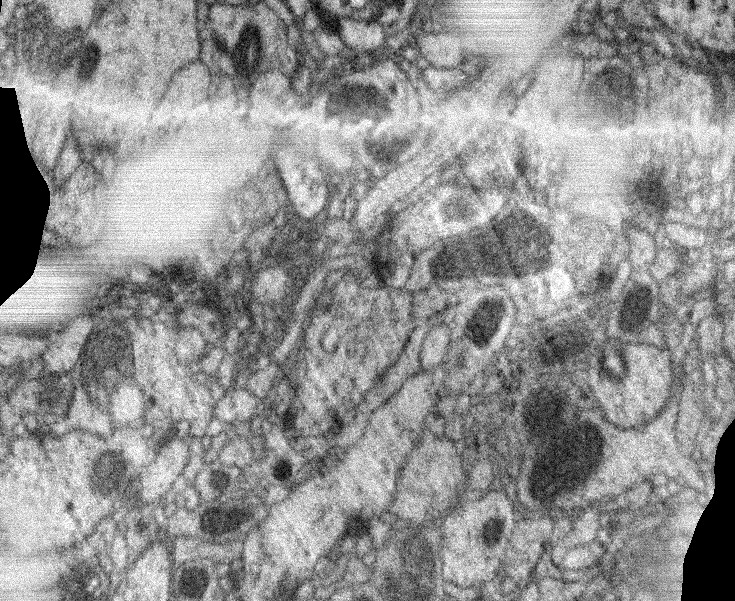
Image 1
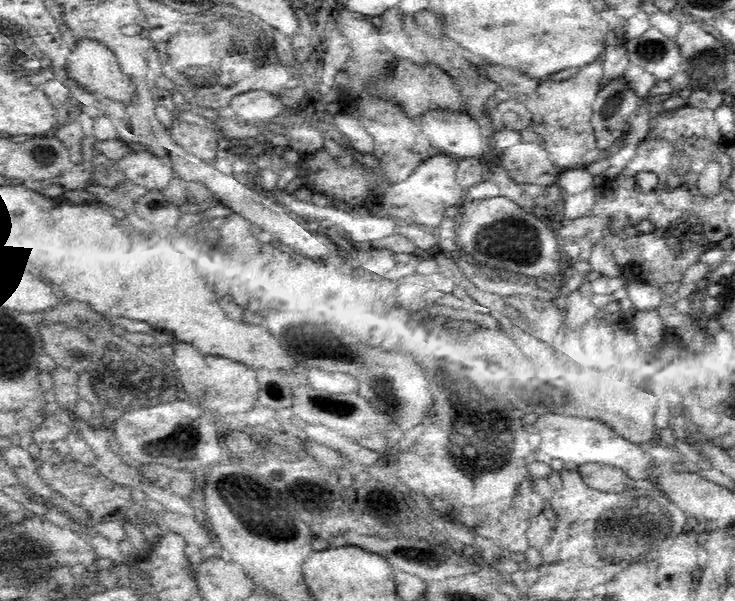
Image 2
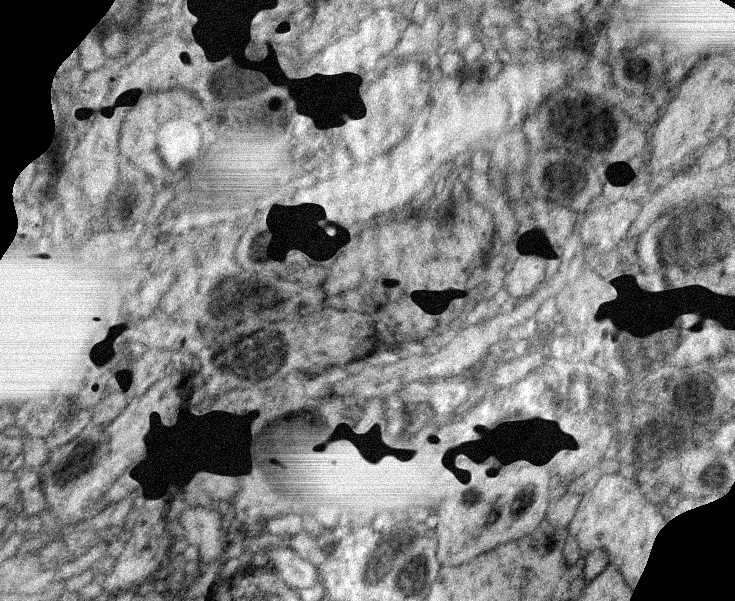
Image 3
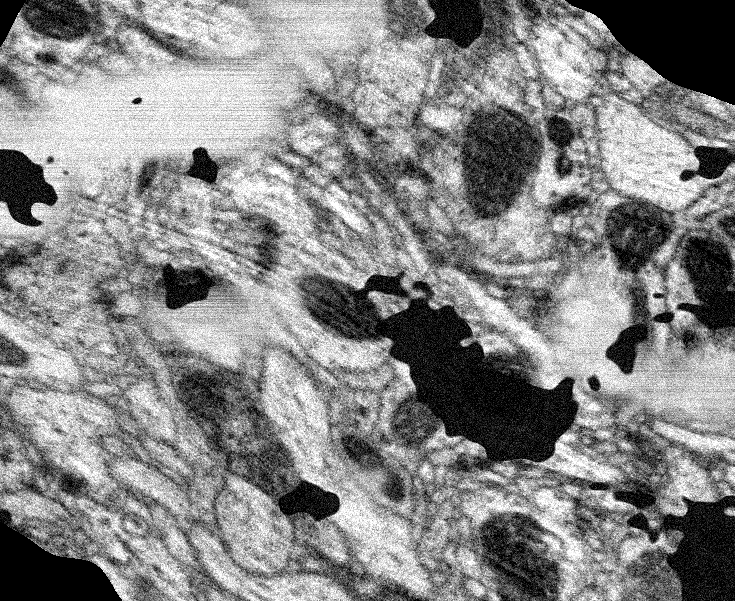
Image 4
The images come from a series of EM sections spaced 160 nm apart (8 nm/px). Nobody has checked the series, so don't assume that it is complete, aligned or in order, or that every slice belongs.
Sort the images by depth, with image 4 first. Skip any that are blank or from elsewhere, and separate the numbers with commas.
4, 3, 1, 2

